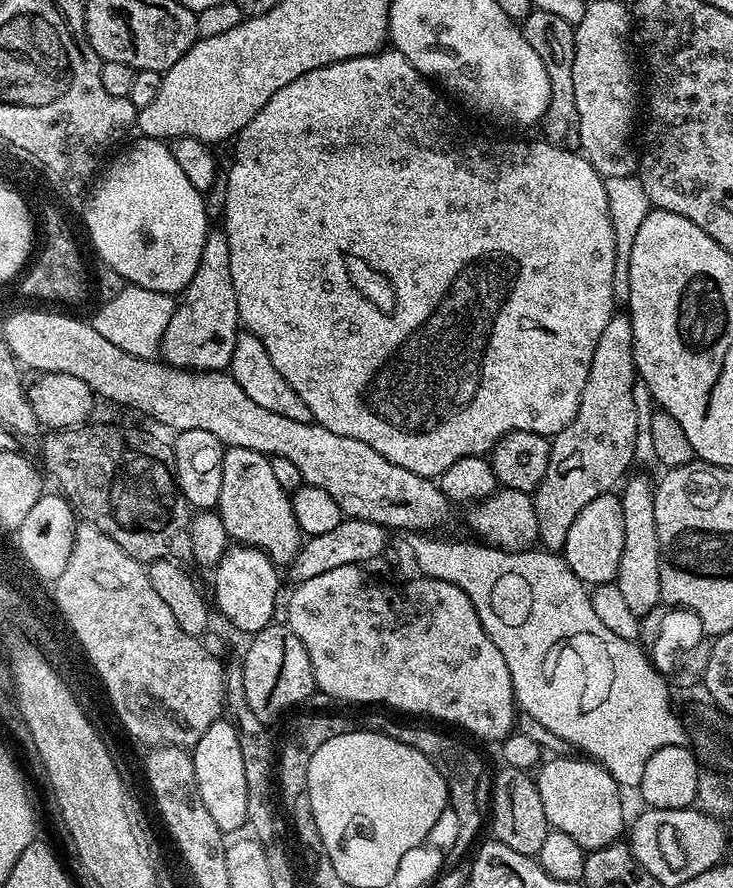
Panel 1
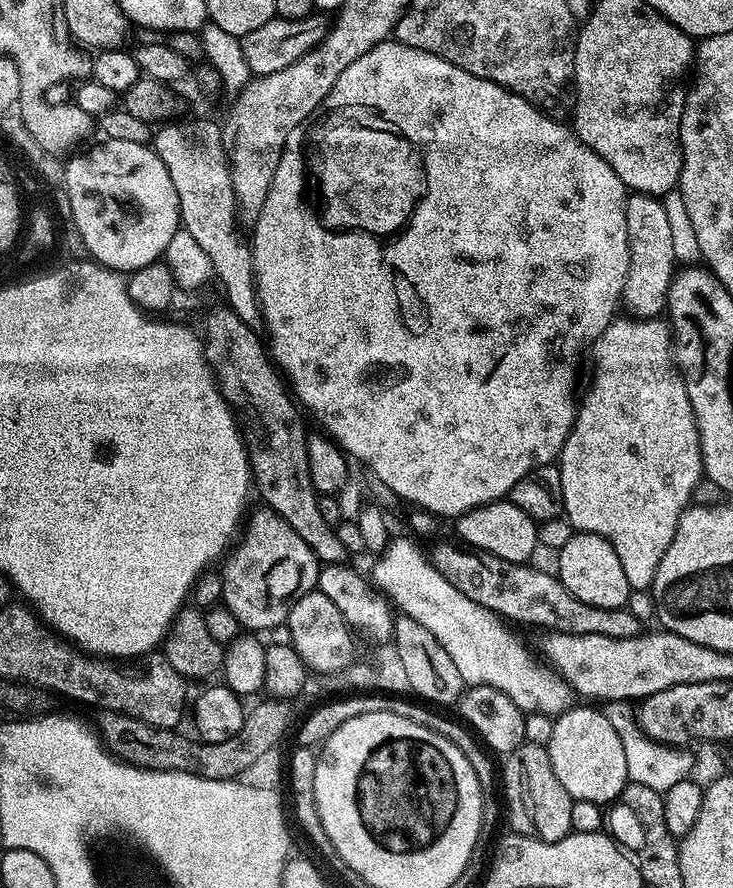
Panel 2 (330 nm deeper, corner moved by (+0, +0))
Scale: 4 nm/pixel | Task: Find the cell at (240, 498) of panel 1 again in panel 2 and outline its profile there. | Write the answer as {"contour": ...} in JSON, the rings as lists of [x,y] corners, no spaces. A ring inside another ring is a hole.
{"contour":[[[260,506],[250,516],[243,525],[240,545],[238,540],[227,553],[224,568],[219,569],[222,604],[234,614],[234,618],[238,618],[241,629],[264,634],[267,628],[276,628],[279,624],[281,627],[294,602],[317,587],[322,564],[314,550],[310,550],[310,546],[306,546],[306,542],[302,542],[292,527],[271,508]]]}

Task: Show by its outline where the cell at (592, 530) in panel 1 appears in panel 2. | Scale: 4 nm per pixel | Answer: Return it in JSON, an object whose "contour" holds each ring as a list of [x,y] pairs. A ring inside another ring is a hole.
{"contour":[[[573,531],[570,542],[558,550],[557,556],[560,557],[556,560],[555,571],[562,586],[566,586],[566,590],[570,590],[578,602],[603,608],[623,608],[629,603],[628,595],[633,595],[634,589],[630,582],[626,582],[622,562],[618,562],[618,554],[614,554],[614,546],[610,546],[606,538],[593,532]]]}

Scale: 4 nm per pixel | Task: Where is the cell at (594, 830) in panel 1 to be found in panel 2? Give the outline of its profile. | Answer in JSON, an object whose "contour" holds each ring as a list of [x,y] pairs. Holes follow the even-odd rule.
{"contour":[[[569,707],[567,712],[553,719],[554,734],[550,734],[550,742],[546,745],[550,766],[558,782],[566,786],[566,794],[570,794],[573,800],[585,800],[601,806],[611,805],[620,797],[625,784],[629,783],[622,738],[618,738],[618,730],[610,726],[610,718],[606,718],[599,707],[576,707]]]}

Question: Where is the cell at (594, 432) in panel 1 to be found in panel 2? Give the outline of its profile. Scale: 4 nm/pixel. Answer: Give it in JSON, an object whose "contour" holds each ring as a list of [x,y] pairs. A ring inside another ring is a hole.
{"contour":[[[632,192],[626,199],[626,234],[630,246],[630,266],[624,283],[623,307],[636,320],[651,320],[665,311],[672,277],[678,271],[678,261],[666,219],[664,201],[659,196]]]}

